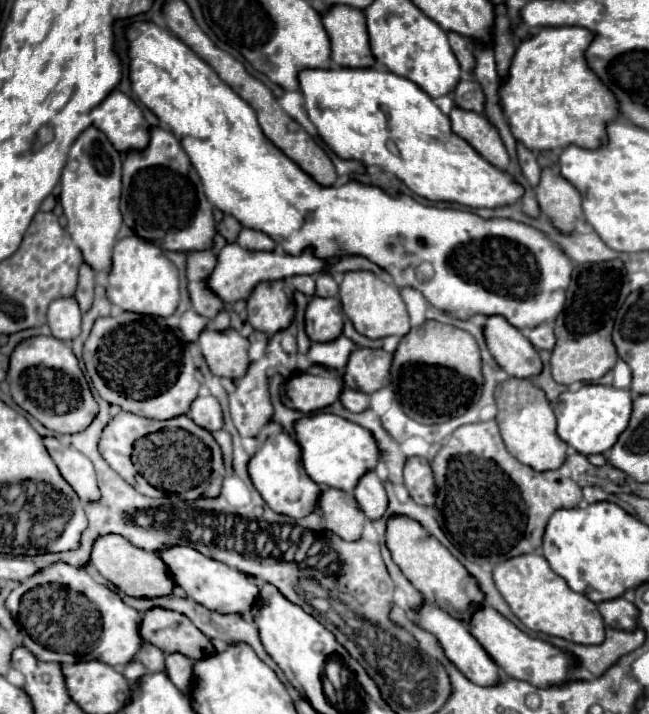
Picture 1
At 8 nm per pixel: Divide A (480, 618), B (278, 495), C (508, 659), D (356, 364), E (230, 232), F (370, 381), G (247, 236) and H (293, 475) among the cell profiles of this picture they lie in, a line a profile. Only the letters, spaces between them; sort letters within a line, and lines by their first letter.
A C
B H
D F
E
G

